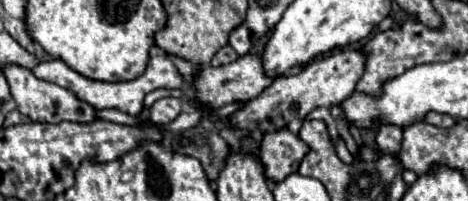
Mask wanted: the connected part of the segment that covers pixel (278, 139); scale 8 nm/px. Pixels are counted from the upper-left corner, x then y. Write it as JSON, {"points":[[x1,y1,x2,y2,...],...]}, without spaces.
{"points":[[280,129,264,135,258,157,264,165,266,179,278,183,298,171,304,153,308,153,308,145,288,129]]}

